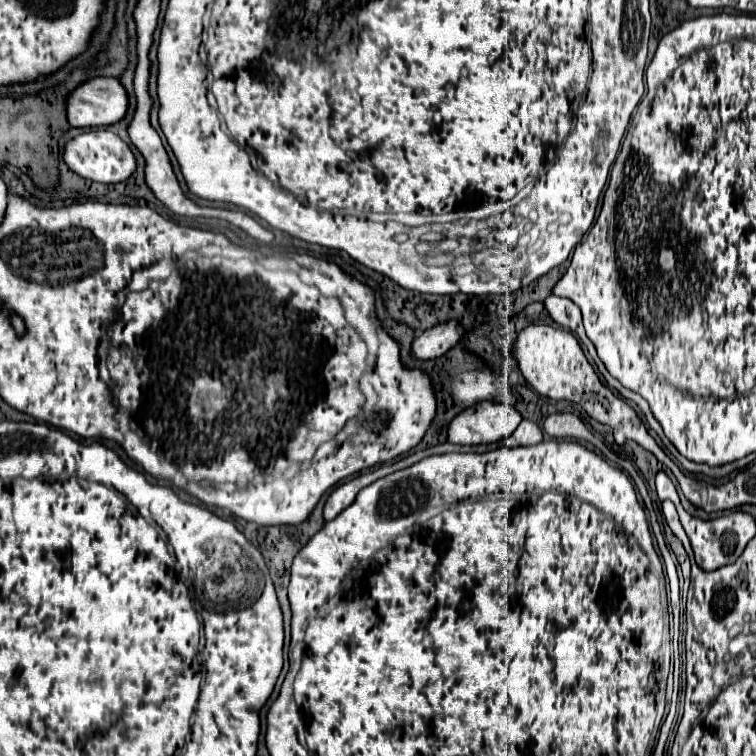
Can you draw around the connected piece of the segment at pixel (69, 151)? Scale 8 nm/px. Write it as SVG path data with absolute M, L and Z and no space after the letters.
M91 130L91 132L83 132L81 136L73 138L67 146L65 146L65 154L63 154L67 166L77 172L83 178L95 180L95 182L103 182L103 184L117 184L117 182L125 182L137 168L137 160L135 154L131 150L129 144L125 144L117 134L113 134L111 130Z

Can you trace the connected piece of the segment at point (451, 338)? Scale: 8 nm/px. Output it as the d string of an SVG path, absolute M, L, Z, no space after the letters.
M449 320L445 324L437 324L437 326L425 330L419 338L415 338L413 354L419 360L431 360L431 358L437 358L437 356L445 354L447 350L451 350L459 342L461 342L459 322Z

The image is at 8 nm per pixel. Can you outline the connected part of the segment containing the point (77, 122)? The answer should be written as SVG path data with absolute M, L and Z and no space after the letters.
M93 78L81 84L67 102L67 118L75 128L111 126L125 118L129 98L117 78Z

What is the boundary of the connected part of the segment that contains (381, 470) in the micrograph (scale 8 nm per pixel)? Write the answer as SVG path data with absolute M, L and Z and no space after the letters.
M445 442L445 444L439 444L439 446L431 446L431 448L427 448L427 450L413 452L413 454L409 454L407 458L401 458L401 460L397 460L397 462L383 464L383 466L379 466L379 468L373 470L373 472L359 474L359 476L355 476L355 478L351 478L351 480L339 484L339 486L329 494L329 498L327 498L327 502L325 502L325 510L323 510L325 520L333 520L341 510L345 510L349 504L353 504L355 496L357 496L365 486L373 484L377 478L383 478L383 476L387 476L387 474L391 474L391 472L397 472L397 470L403 470L403 468L407 468L407 466L411 466L411 464L415 464L415 462L419 462L419 460L431 456L431 454L477 452L477 450L479 450L479 446L455 446L455 444L451 444L451 442Z

